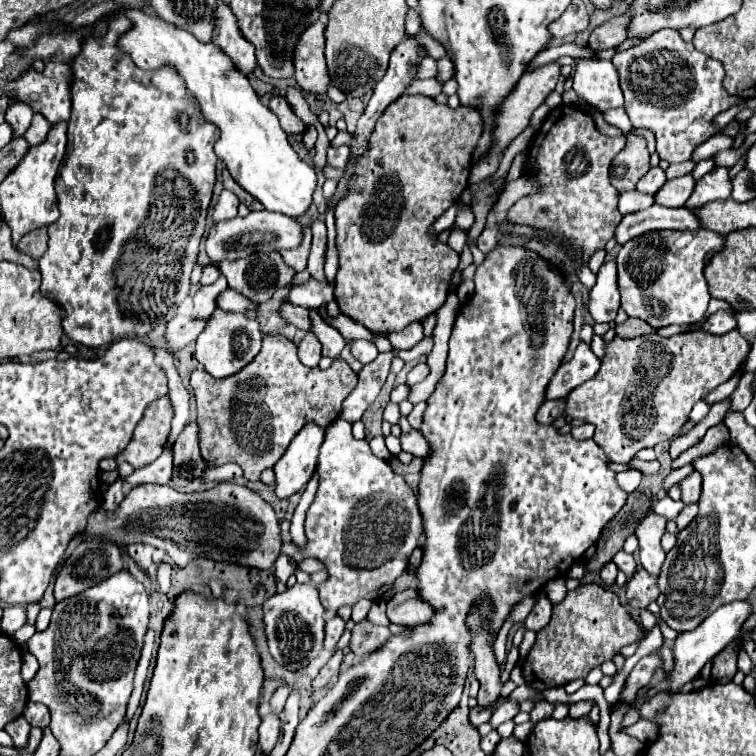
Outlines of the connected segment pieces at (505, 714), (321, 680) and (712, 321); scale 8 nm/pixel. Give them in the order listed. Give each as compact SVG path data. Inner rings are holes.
M503 702L503 704L493 712L489 724L491 724L493 728L497 728L499 724L513 720L513 716L515 716L517 712L519 712L519 704L517 704L517 702Z
M335 650L335 654L329 658L329 662L319 670L319 674L313 678L313 690L319 690L323 686L327 686L333 678L339 676L341 670L341 662L343 662L343 650Z
M723 310L711 314L711 316L701 324L701 328L703 328L705 332L709 332L709 334L725 334L725 332L733 330L735 326L737 326L737 322L735 322L733 314L723 312Z

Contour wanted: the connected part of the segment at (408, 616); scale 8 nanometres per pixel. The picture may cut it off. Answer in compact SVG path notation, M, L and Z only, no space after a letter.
M407 588L397 592L387 604L387 618L393 624L403 626L419 626L427 624L435 616L435 608L427 604L417 588Z

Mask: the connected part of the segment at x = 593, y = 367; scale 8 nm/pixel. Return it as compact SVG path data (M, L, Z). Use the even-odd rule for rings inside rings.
M581 342L569 362L563 362L553 378L547 384L547 394L545 400L555 400L555 398L565 398L573 386L583 384L585 380L593 378L593 374L599 370L601 360L593 354L591 346L587 342Z

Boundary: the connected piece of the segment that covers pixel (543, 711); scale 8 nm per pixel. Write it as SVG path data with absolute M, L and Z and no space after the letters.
M537 700L533 710L531 710L531 720L533 722L539 722L543 718L549 718L553 714L553 704L547 702L547 700Z

